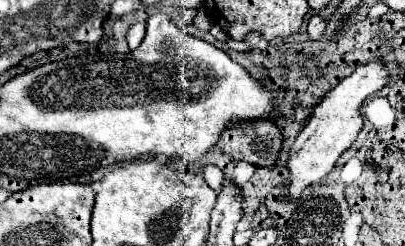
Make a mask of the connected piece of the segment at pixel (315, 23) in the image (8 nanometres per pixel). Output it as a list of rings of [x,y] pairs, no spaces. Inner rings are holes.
[[[311,16],[311,18],[309,18],[309,24],[307,24],[307,32],[309,32],[311,40],[319,40],[319,38],[323,36],[323,32],[325,32],[325,22],[323,22],[323,18]]]

